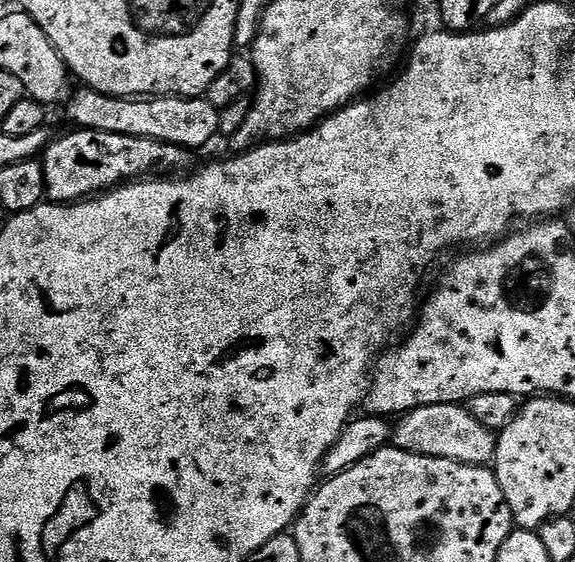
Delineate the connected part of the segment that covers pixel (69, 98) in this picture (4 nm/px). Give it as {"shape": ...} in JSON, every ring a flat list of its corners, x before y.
{"shape":[[78,86,65,97,66,116,73,127,88,132,107,132,139,136,149,140,159,140,165,144,178,144,184,150,202,148,210,139,219,135,219,109,205,98,193,96,151,96,131,98,128,96,109,96,94,88]]}

